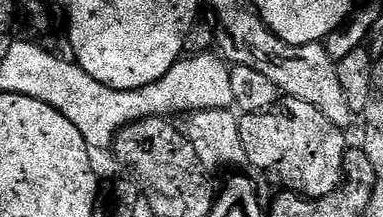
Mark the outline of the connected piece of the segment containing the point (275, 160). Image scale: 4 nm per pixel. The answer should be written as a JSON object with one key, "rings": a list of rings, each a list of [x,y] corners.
{"rings":[[[288,98],[276,109],[271,109],[256,117],[240,122],[242,156],[257,171],[277,173],[283,187],[297,193],[306,193],[311,197],[327,197],[342,184],[343,163],[345,161],[346,132],[331,123],[317,108],[302,100]]]}

